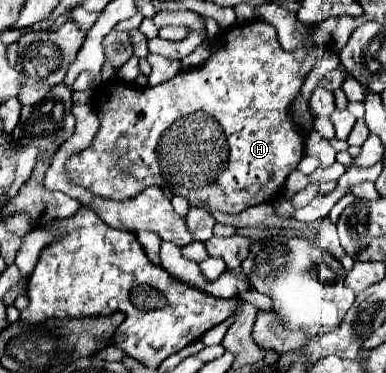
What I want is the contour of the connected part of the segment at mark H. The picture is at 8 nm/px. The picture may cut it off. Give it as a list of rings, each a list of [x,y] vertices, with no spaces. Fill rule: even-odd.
[[[252,21],[246,25],[222,29],[210,41],[210,45],[212,55],[206,63],[188,71],[180,71],[176,77],[160,85],[146,89],[126,85],[122,81],[106,81],[98,85],[90,105],[98,115],[100,129],[90,147],[66,161],[68,181],[88,189],[94,195],[114,201],[136,197],[142,189],[148,187],[162,189],[162,165],[158,165],[158,141],[162,141],[162,133],[166,133],[166,129],[170,129],[170,125],[174,125],[178,117],[186,117],[186,113],[206,113],[206,117],[214,117],[214,121],[222,125],[230,157],[226,157],[226,169],[222,169],[222,173],[214,177],[214,185],[206,185],[206,189],[190,189],[190,193],[186,193],[190,205],[208,205],[210,209],[222,213],[240,213],[252,205],[274,201],[274,197],[284,187],[286,177],[298,167],[304,155],[304,133],[292,121],[290,103],[300,93],[306,75],[322,57],[322,49],[318,45],[306,45],[306,49],[298,49],[298,53],[284,53],[282,45],[278,45],[274,27],[264,21]]]

